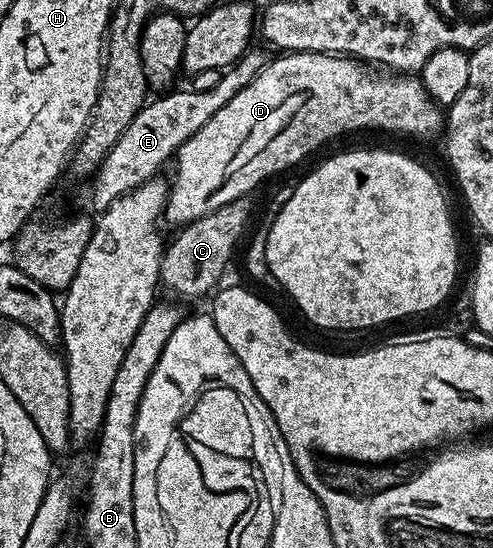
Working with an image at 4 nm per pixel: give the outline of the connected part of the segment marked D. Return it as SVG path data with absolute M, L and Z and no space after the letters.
M287 52L278 57L278 60L270 59L266 63L265 69L254 80L247 82L247 86L243 86L243 90L239 90L239 94L235 94L235 98L231 98L231 102L227 102L227 106L223 106L223 110L219 110L219 114L215 114L215 118L211 118L207 122L207 126L203 126L203 130L199 130L191 138L187 138L187 142L183 142L183 146L175 157L177 169L173 172L173 180L171 179L169 184L169 197L165 203L163 220L166 225L168 223L177 224L176 226L187 225L192 220L198 220L219 210L219 206L227 206L227 202L248 197L250 195L248 192L256 184L261 184L268 176L273 176L276 172L281 172L284 168L299 163L304 156L311 155L316 148L323 147L328 140L333 140L336 136L343 135L344 132L361 132L364 128L378 128L381 132L402 132L405 136L429 136L432 132L439 131L438 133L440 133L442 131L442 109L430 98L416 75L382 74L380 71L366 66L360 60L348 56L332 56L330 52Z

